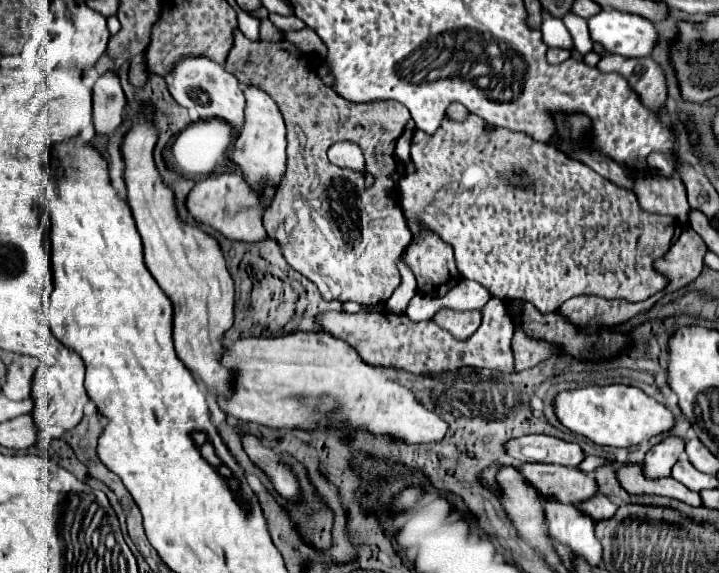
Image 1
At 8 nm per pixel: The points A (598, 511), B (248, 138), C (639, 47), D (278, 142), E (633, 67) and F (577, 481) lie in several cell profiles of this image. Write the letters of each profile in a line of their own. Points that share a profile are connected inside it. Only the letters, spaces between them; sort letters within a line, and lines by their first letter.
A
B D
C
E
F

